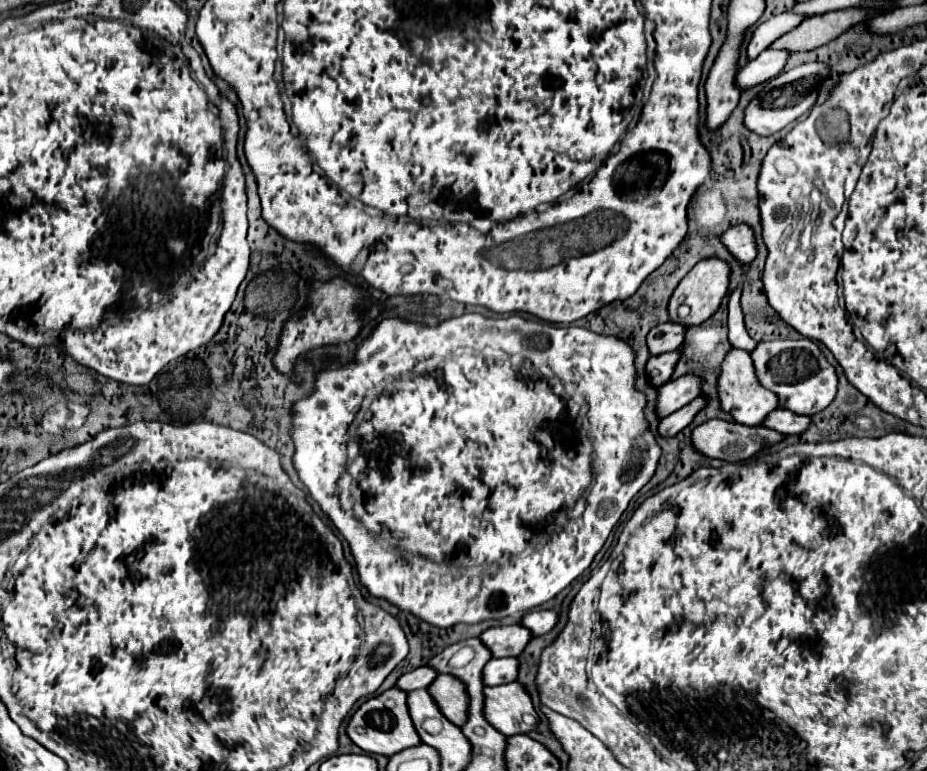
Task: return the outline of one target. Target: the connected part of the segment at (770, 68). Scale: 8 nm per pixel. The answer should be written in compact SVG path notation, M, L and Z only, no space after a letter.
M765 49L757 59L749 61L745 67L737 71L737 87L739 91L747 91L755 85L761 85L773 77L777 77L787 61L787 51L771 51Z

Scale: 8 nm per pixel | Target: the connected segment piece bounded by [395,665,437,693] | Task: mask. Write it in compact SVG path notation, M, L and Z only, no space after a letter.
M425 665L425 667L419 667L419 669L415 669L415 671L409 671L409 673L401 675L401 677L397 679L395 687L409 693L409 691L415 691L415 689L421 689L421 687L429 687L435 677L437 677L437 671Z

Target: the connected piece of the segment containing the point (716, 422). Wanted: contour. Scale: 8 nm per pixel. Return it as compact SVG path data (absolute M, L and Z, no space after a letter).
M711 419L693 429L691 441L695 451L711 459L723 461L745 461L757 453L755 437L763 439L765 445L779 443L783 435L765 427L747 427L721 419Z

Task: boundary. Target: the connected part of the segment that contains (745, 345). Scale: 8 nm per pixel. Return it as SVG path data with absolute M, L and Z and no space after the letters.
M733 289L729 295L729 343L737 349L745 349L745 351L753 351L757 341L753 341L743 325L743 313L739 307L739 297L741 297L741 289Z

